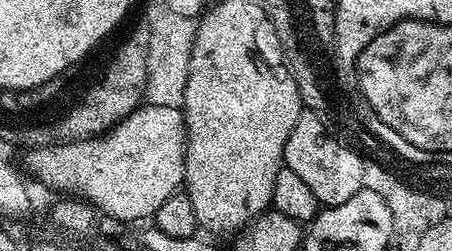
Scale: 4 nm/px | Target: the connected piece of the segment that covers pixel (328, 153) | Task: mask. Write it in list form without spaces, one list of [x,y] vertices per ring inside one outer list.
[[[304,112],[296,120],[296,128],[292,128],[292,136],[288,136],[288,144],[284,144],[284,156],[282,157],[285,169],[296,172],[312,196],[323,207],[344,204],[356,192],[364,189],[362,185],[362,170],[364,158],[357,149],[338,142],[326,130],[324,124],[317,115],[311,112]]]

